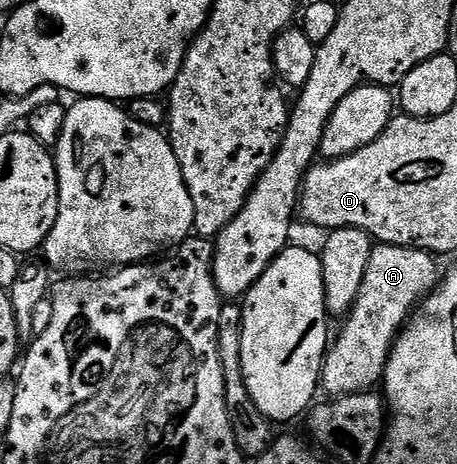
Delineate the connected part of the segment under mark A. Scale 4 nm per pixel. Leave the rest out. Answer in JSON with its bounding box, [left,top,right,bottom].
[320,244,440,396]

